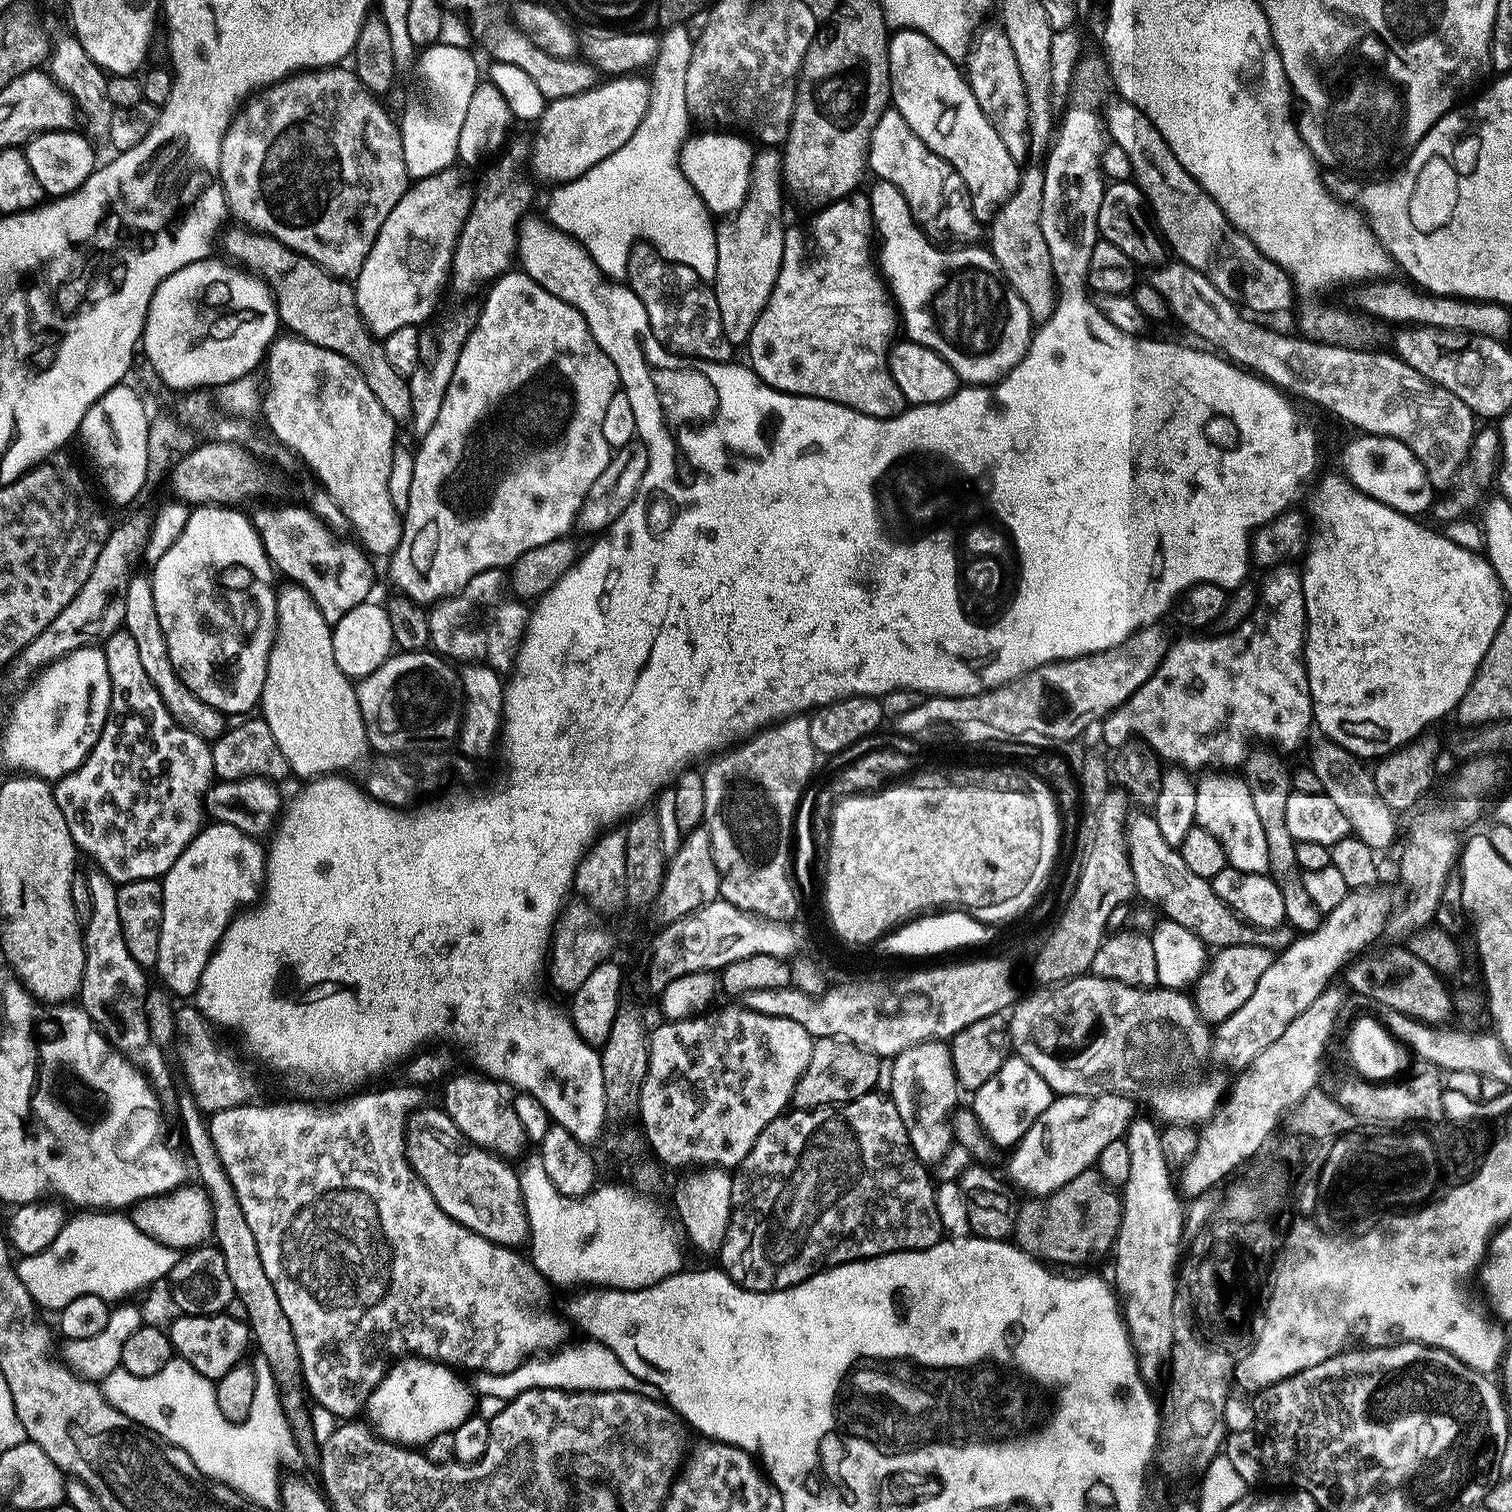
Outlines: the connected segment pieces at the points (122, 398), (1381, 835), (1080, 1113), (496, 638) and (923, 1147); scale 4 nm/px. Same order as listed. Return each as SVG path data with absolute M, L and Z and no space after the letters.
M116 384L82 418L78 440L84 443L104 492L116 504L128 504L140 491L148 479L148 425L150 412L144 409L144 400L128 385Z
M1319 738L1312 744L1312 772L1322 792L1327 795L1347 818L1351 835L1356 836L1373 850L1388 848L1396 836L1397 813L1382 802L1374 786L1374 778L1366 767L1365 761L1353 752L1347 752L1342 746L1327 738Z
M1122 1092L1101 1096L1056 1096L1011 1151L1007 1179L1028 1192L1024 1194L1038 1198L1066 1186L1070 1178L1095 1165L1105 1146L1121 1139L1128 1131L1138 1116L1132 1100L1135 1099L1131 1095Z
M501 569L486 570L470 578L460 591L431 605L428 612L431 647L449 661L475 662L495 668L501 674L507 673L515 661L524 627L528 624L530 612L523 606L506 591L506 576Z
M940 1038L924 1040L891 1057L890 1064L892 1069L886 1072L887 1095L898 1110L898 1118L902 1118L902 1126L906 1126L916 1157L925 1166L933 1166L954 1144L950 1115L957 1107L958 1085L952 1065L952 1049Z

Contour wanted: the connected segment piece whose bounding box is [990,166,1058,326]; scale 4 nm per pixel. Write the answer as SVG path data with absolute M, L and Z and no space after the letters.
M1025 167L1020 173L1020 184L1012 196L998 208L992 220L992 257L998 262L1006 282L1026 302L1033 325L1044 324L1050 314L1054 314L1058 293L1056 279L1050 262L1050 250L1046 238L1042 238L1042 190L1044 189L1044 169Z

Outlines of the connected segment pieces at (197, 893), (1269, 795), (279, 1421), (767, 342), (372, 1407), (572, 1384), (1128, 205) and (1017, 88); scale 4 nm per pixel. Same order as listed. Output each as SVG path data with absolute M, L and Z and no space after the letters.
M209 823L200 829L200 833L192 839L190 846L182 850L178 862L170 866L170 870L162 877L162 930L158 938L158 962L154 969L160 975L159 983L173 997L195 997L200 986L202 970L206 970L212 951L219 944L222 934L228 929L232 917L237 915L240 903L249 905L261 895L266 871L266 852L259 839L247 836L229 824Z
M1254 748L1245 757L1242 774L1250 786L1251 797L1254 798L1254 810L1257 811L1258 818L1261 819L1262 830L1266 833L1269 871L1275 877L1280 878L1278 883L1286 907L1285 921L1303 935L1313 933L1323 925L1323 913L1320 913L1314 906L1313 900L1306 893L1303 879L1299 875L1289 874L1297 869L1297 859L1294 855L1295 840L1286 828L1286 805L1289 801L1289 794L1294 788L1288 768L1280 755L1272 754L1264 748L1258 750Z
M179 1358L166 1362L166 1366L162 1366L162 1370L158 1370L158 1374L149 1376L135 1376L125 1368L115 1368L111 1374L104 1377L102 1391L104 1397L110 1402L110 1406L114 1406L119 1412L126 1414L126 1418L130 1418L134 1422L142 1422L145 1426L151 1426L159 1436L166 1438L166 1442L186 1450L186 1454L190 1454L194 1466L198 1466L198 1470L202 1470L202 1474L208 1479L217 1480L220 1484L233 1485L240 1495L245 1496L254 1504L279 1505L282 1474L278 1472L277 1467L280 1464L280 1455L283 1454L284 1447L289 1447L292 1436L280 1404L280 1391L274 1378L269 1374L257 1379L254 1406L250 1406L250 1414L240 1424L230 1422L226 1418L226 1414L222 1414L222 1410L218 1410L215 1383L207 1376L203 1376L197 1368L193 1368L190 1362Z
M863 191L851 192L840 200L834 200L831 204L821 207L816 216L817 224L813 228L789 227L784 233L784 253L782 254L781 268L778 270L777 281L774 282L773 292L766 302L765 308L754 322L753 329L749 332L746 343L748 350L747 359L750 366L772 388L780 392L789 392L795 396L809 396L810 398L822 398L826 402L834 402L846 406L850 410L858 410L867 416L873 416L879 420L888 420L892 416L900 416L906 410L906 401L902 390L898 390L898 382L888 369L888 354L892 351L892 345L897 339L898 309L894 303L890 288L883 275L878 271L877 261L874 259L874 225L872 223L872 207L867 195Z
M425 1358L397 1359L395 1363L393 1363L391 1367L389 1367L387 1371L385 1371L382 1382L378 1382L378 1386L370 1394L370 1398L368 1399L366 1405L366 1417L368 1416L368 1418L366 1418L366 1420L370 1425L372 1432L379 1436L381 1440L389 1440L391 1444L398 1444L401 1446L427 1446L436 1435L446 1434L447 1432L451 1433L458 1426L460 1426L462 1422L466 1422L466 1418L468 1416L473 1415L475 1408L472 1407L475 1406L477 1400L477 1397L474 1395L473 1389L470 1387L469 1381L467 1384L467 1382L464 1381L460 1376L463 1375L457 1374L451 1367L449 1367L449 1365L441 1364L438 1360L427 1360Z
M587 1343L578 1344L574 1348L566 1346L541 1358L529 1358L509 1372L481 1372L475 1377L476 1384L474 1380L475 1391L481 1397L493 1396L499 1402L507 1402L535 1388L561 1388L563 1392L640 1392L644 1396L653 1395L652 1385L634 1378L634 1374L622 1366L622 1362L605 1344Z
M1112 182L1105 187L1102 206L1098 206L1098 236L1106 242L1114 242L1123 259L1133 260L1147 270L1161 267L1170 256L1170 249L1156 224L1156 217L1152 215L1152 208L1134 182Z
M999 26L983 27L975 36L972 47L966 57L966 79L973 90L974 98L983 114L989 119L999 138L1002 138L1007 153L1017 162L1024 162L1028 156L1030 145L1030 123L1028 103L1026 102L1026 86L1022 82L1022 70L1018 70L1018 58L1014 58L1014 49L1010 46L1010 38L1006 38L1003 28Z

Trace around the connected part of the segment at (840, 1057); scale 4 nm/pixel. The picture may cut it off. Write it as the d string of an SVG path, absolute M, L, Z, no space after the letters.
M834 1038L813 1039L810 1066L806 1066L802 1078L798 1078L798 1082L794 1086L791 1107L796 1110L811 1110L854 1102L873 1091L877 1087L876 1083L879 1080L881 1083L882 1068L880 1072L880 1064L882 1064L881 1057L874 1055L873 1052L862 1050L858 1045L852 1044L849 1040L835 1040Z

